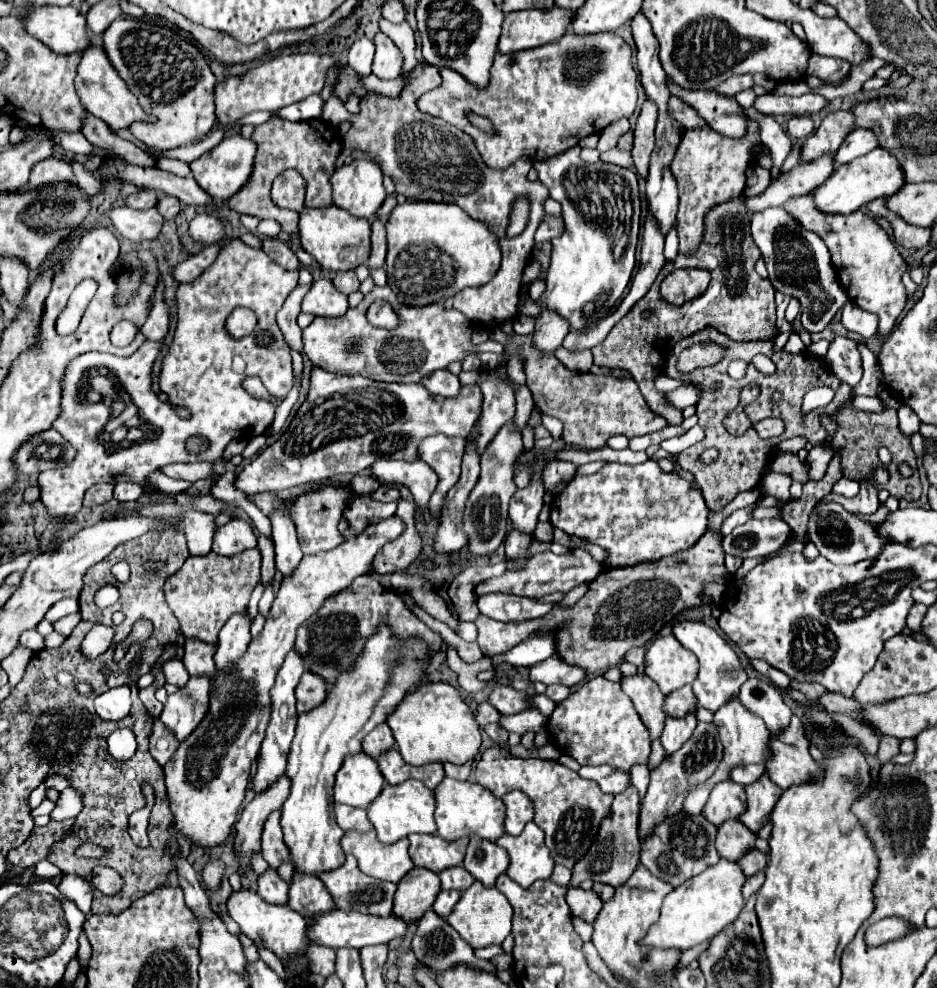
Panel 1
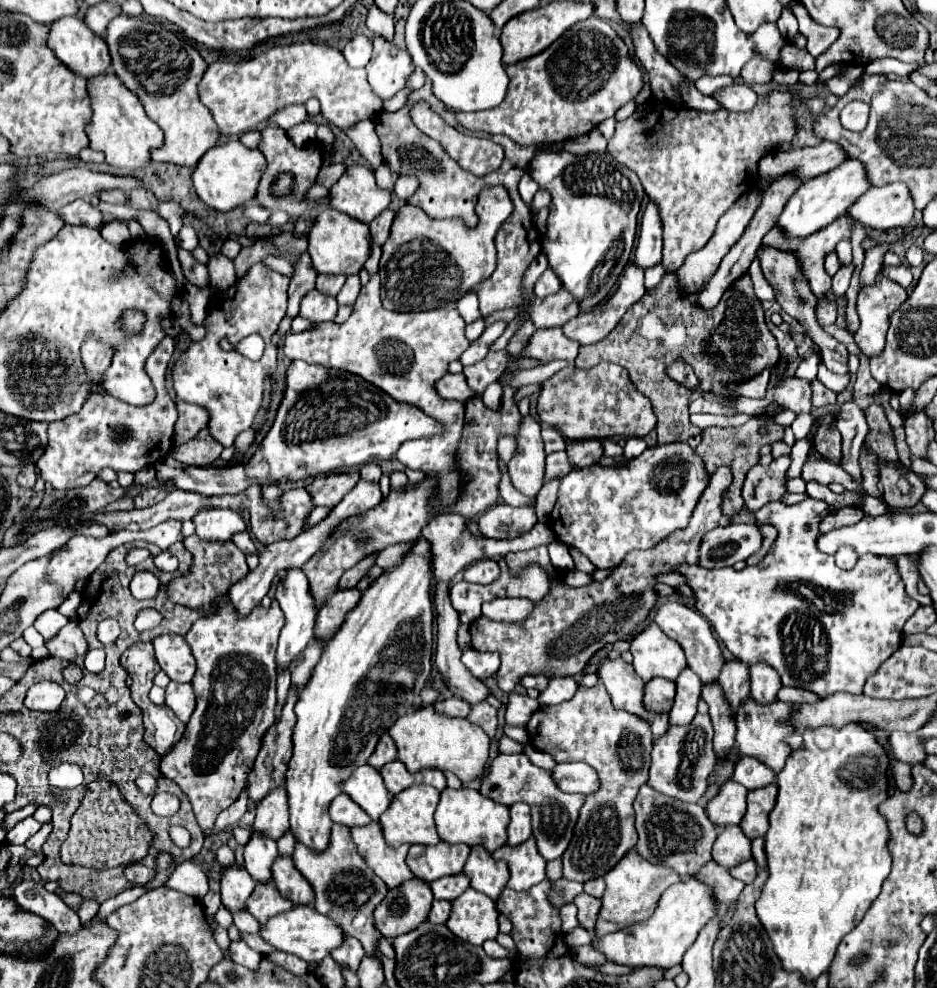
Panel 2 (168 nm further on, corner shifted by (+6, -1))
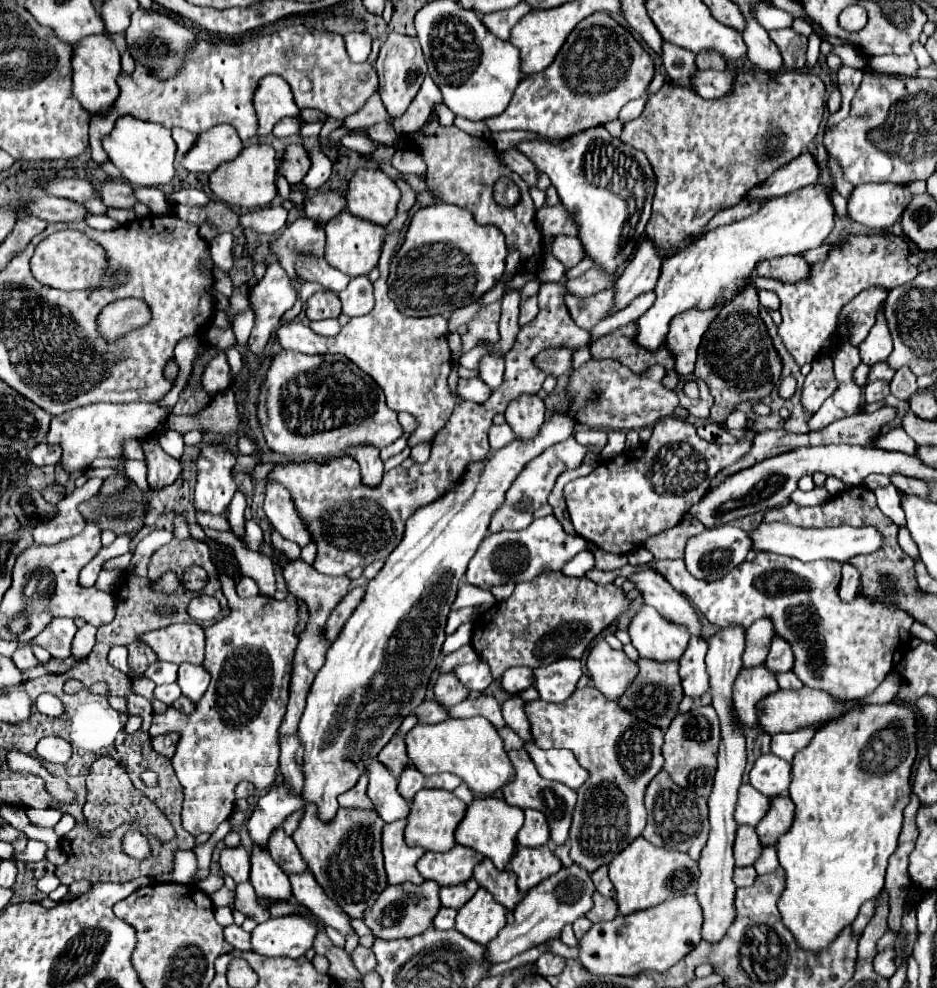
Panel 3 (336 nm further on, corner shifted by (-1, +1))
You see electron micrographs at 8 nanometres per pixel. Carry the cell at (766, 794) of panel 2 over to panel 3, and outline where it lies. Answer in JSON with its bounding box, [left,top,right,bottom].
[755,797,795,847]

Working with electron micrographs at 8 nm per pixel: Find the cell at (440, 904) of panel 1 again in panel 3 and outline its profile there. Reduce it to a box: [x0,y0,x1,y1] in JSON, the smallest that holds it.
[433,907,457,931]

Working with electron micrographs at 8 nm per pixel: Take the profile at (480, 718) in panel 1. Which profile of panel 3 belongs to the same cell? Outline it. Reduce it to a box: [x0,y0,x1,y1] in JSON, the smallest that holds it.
[413,701,447,723]

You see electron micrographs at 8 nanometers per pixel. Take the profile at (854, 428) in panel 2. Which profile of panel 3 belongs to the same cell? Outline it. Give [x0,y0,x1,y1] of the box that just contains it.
[863,379,891,403]

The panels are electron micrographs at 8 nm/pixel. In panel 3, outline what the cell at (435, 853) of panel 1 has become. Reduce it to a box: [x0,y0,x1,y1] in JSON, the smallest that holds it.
[417,845,483,885]

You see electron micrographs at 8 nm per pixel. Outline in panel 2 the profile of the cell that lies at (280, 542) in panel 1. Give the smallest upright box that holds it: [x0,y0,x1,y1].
[276,569,316,671]

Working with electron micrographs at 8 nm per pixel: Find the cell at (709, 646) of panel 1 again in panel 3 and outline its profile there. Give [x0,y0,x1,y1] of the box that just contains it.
[627,569,701,635]

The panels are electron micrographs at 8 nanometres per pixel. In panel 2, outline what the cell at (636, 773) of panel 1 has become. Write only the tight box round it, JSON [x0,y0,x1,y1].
[634,785,716,877]

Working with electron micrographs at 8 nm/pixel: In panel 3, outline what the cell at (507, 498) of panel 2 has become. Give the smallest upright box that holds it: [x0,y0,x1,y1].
[489,423,515,449]

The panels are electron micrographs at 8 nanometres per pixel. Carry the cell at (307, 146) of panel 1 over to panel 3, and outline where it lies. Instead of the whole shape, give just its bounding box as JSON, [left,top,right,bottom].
[281,145,311,185]

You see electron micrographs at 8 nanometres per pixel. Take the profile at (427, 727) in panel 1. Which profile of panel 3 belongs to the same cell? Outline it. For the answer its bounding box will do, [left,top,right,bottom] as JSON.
[407,717,515,795]

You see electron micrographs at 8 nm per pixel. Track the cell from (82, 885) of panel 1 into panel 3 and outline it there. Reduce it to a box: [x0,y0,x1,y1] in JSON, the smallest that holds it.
[37,864,61,894]

